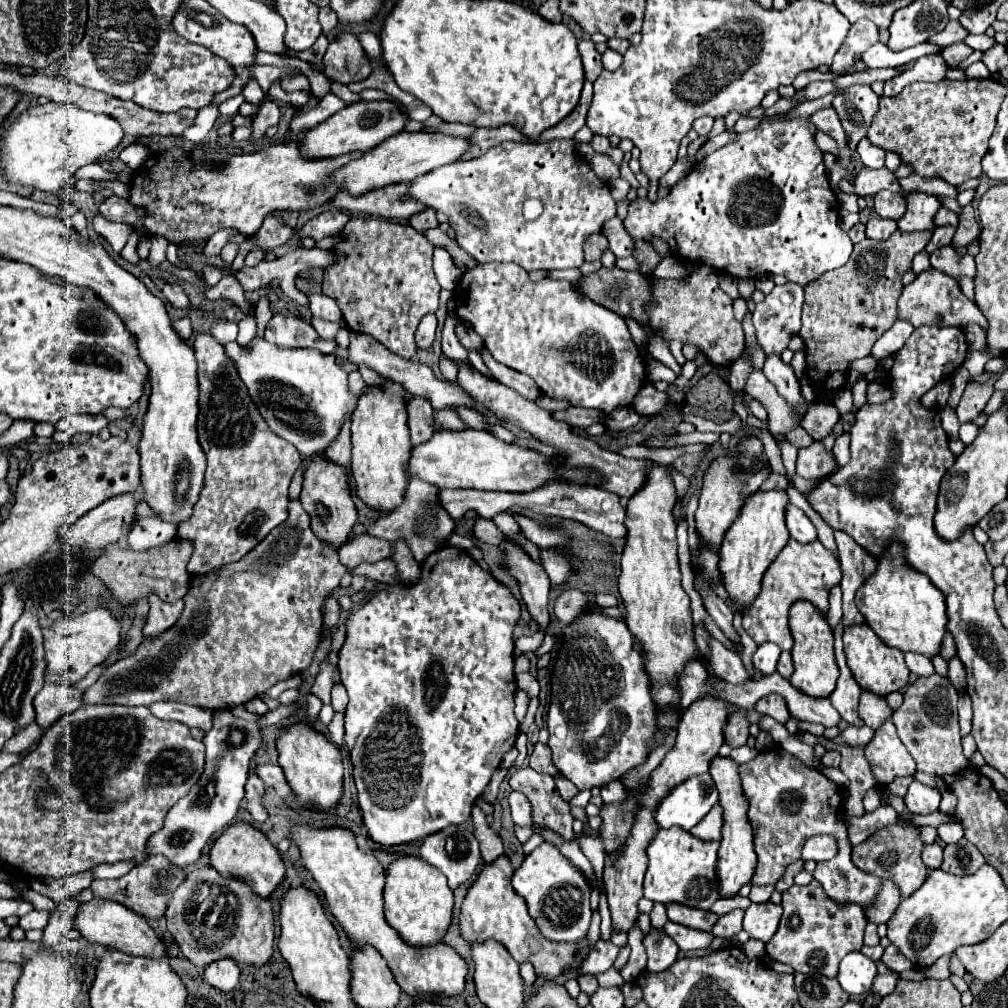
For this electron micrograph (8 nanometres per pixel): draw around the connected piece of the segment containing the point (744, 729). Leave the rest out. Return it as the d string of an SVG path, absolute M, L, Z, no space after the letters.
M738 710L728 722L726 722L726 744L732 748L744 746L748 740L748 722L744 718L746 710Z

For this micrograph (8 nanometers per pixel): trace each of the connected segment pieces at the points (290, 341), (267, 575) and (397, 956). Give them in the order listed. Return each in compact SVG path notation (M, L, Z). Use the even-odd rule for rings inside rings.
M276 314L266 326L264 340L278 348L316 348L324 354L332 354L338 360L348 360L348 352L342 350L336 340L324 340L316 330L296 316Z
M290 500L288 518L240 562L228 564L208 576L194 576L184 596L186 606L180 620L156 640L144 640L132 656L108 666L84 692L84 704L150 706L160 700L176 700L208 710L230 710L246 704L276 682L310 666L318 648L324 598L338 588L346 570L338 554L314 536L310 516L302 504Z
M294 826L292 840L298 844L302 864L312 872L314 880L322 888L328 902L328 910L338 920L352 946L376 948L390 966L396 984L402 988L402 992L406 992L408 996L444 994L442 998L456 998L462 994L468 976L468 964L456 954L454 948L442 942L428 948L412 948L408 944L402 944L394 928L388 926L388 922L384 920L382 900L384 868L372 852L362 852L358 848L352 832L344 828L316 830L306 826Z

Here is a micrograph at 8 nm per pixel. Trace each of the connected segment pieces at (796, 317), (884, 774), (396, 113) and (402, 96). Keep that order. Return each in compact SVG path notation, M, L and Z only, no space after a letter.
M794 282L774 286L774 290L760 304L756 304L756 310L752 314L752 322L754 322L754 328L756 328L758 342L760 342L760 346L764 348L766 354L782 354L788 348L790 338L800 332L802 304L804 304L802 286L794 284Z
M888 720L882 728L876 730L876 736L866 746L866 760L870 762L878 784L884 786L898 776L908 776L916 772L914 758L898 740L892 720Z
M386 100L350 104L342 108L340 112L336 112L334 116L330 116L328 120L324 120L322 124L318 124L316 128L308 130L300 138L300 144L304 146L302 156L314 156L318 160L318 158L340 156L340 154L350 154L350 152L368 152L380 142L384 142L386 138L402 132L404 120L406 116L402 114L402 110Z
M376 66L376 68L374 68L374 72L372 72L366 80L349 84L349 88L352 88L352 91L357 94L364 89L378 88L378 90L390 92L390 94L392 94L394 98L398 98L402 104L412 104L412 102L416 100L412 94L406 94L404 90L400 90L400 88L398 88L398 84L394 82L394 78L392 78L390 70L380 68L380 66Z

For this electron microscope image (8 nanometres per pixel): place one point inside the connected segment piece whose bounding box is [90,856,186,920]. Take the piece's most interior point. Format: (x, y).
(146, 889)

